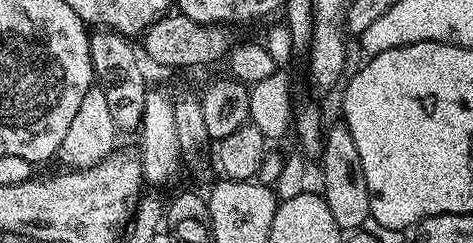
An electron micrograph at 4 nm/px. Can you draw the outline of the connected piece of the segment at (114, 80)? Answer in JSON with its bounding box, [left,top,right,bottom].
[88,27,150,131]

